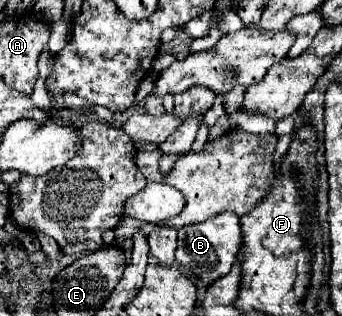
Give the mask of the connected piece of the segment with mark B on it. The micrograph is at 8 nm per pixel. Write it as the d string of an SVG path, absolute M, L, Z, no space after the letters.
M220 212L220 216L212 216L206 222L190 224L178 230L176 260L190 278L200 280L204 284L212 284L214 280L230 272L232 264L238 258L240 244L242 244L242 234L240 234L238 216L234 212Z

